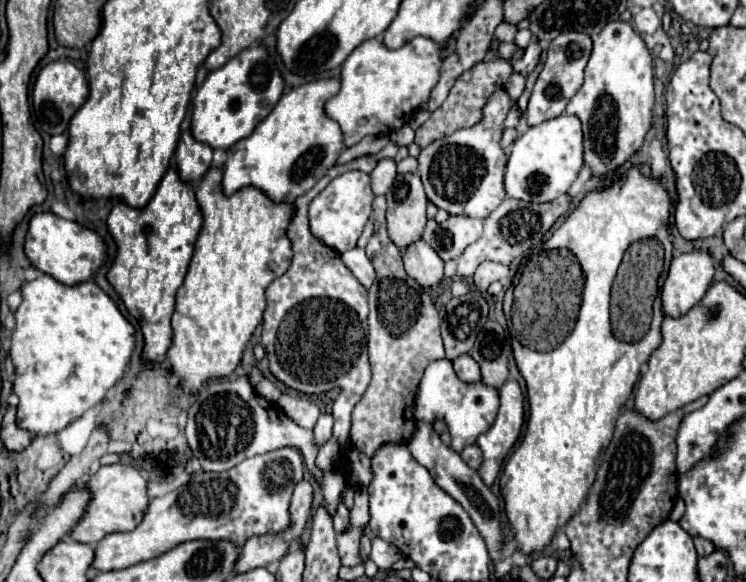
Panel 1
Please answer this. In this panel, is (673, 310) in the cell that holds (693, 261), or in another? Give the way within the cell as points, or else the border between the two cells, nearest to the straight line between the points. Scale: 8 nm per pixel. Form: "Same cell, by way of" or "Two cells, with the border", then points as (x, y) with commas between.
Same cell, by way of (687, 278), (670, 297)

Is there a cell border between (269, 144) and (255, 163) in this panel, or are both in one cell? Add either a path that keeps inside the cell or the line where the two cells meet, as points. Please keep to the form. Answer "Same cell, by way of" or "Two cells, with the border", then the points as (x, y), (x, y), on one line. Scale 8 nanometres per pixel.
Same cell, by way of (257, 151)

